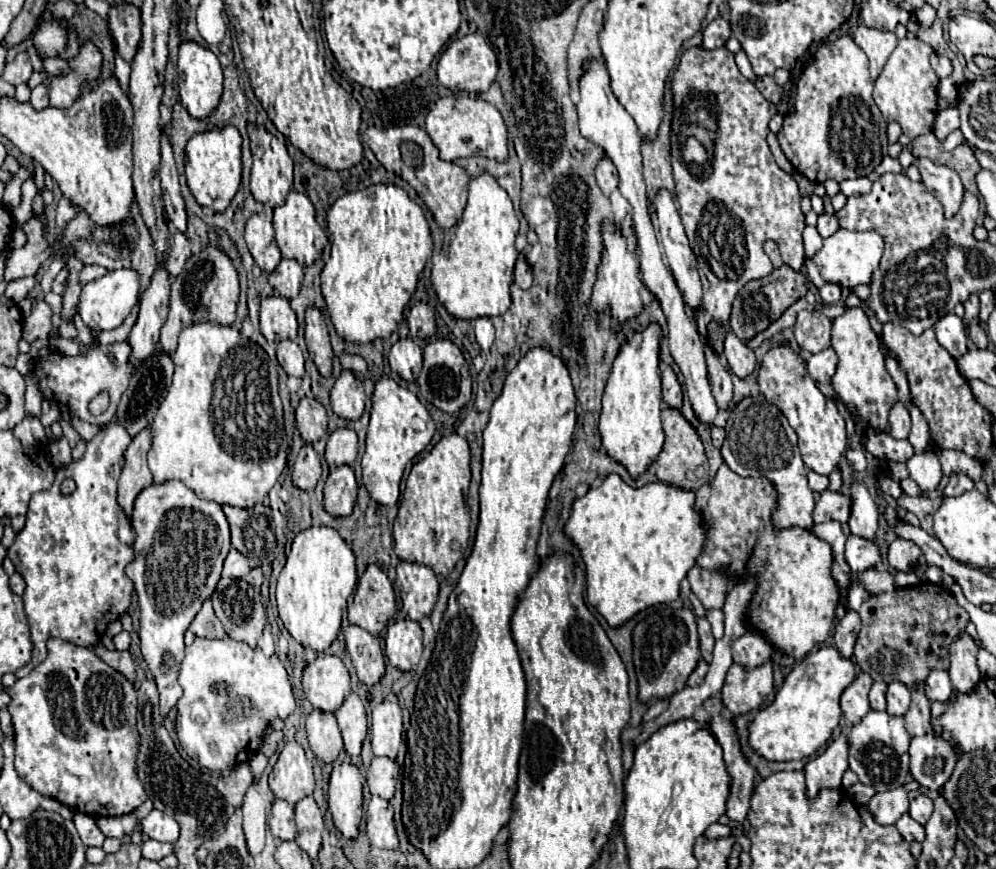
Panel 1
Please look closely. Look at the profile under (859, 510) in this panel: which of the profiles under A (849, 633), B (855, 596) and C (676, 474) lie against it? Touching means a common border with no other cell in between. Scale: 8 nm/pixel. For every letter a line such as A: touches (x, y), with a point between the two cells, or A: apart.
A: apart
B: apart
C: apart

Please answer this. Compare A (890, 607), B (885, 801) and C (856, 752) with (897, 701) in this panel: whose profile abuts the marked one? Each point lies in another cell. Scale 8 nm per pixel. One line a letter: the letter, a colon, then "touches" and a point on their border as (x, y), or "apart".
A: touches (900, 681)
B: apart
C: touches (894, 715)

